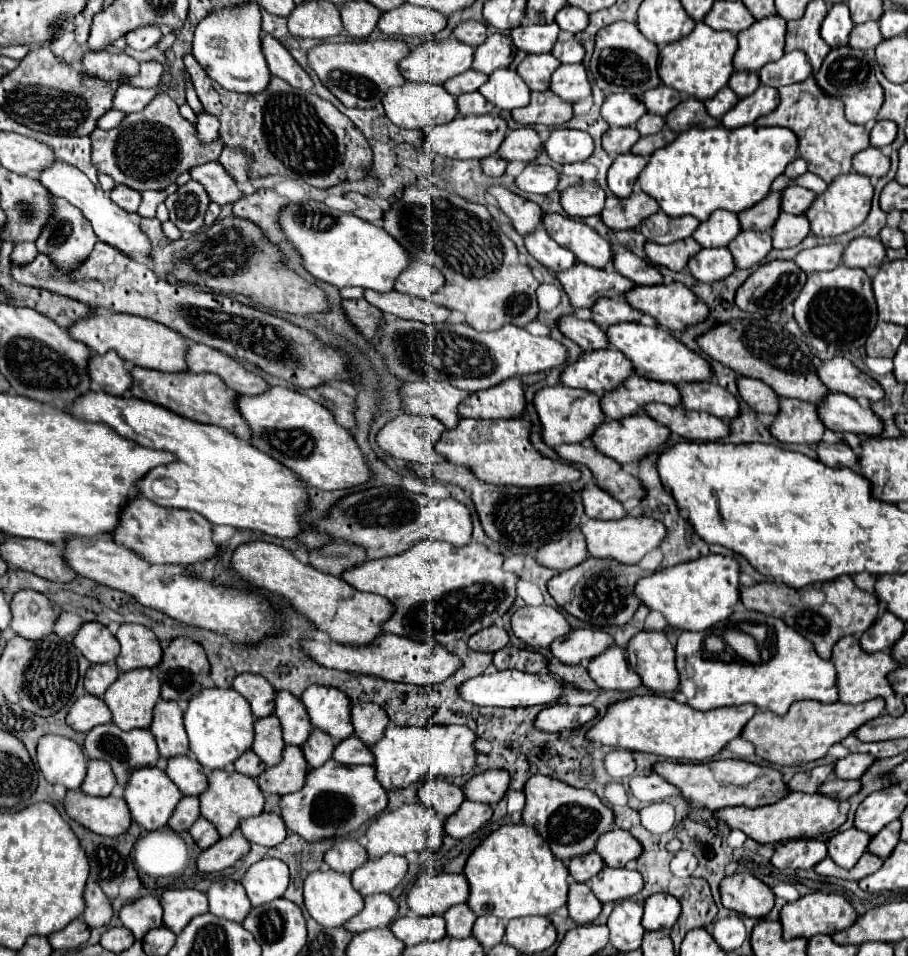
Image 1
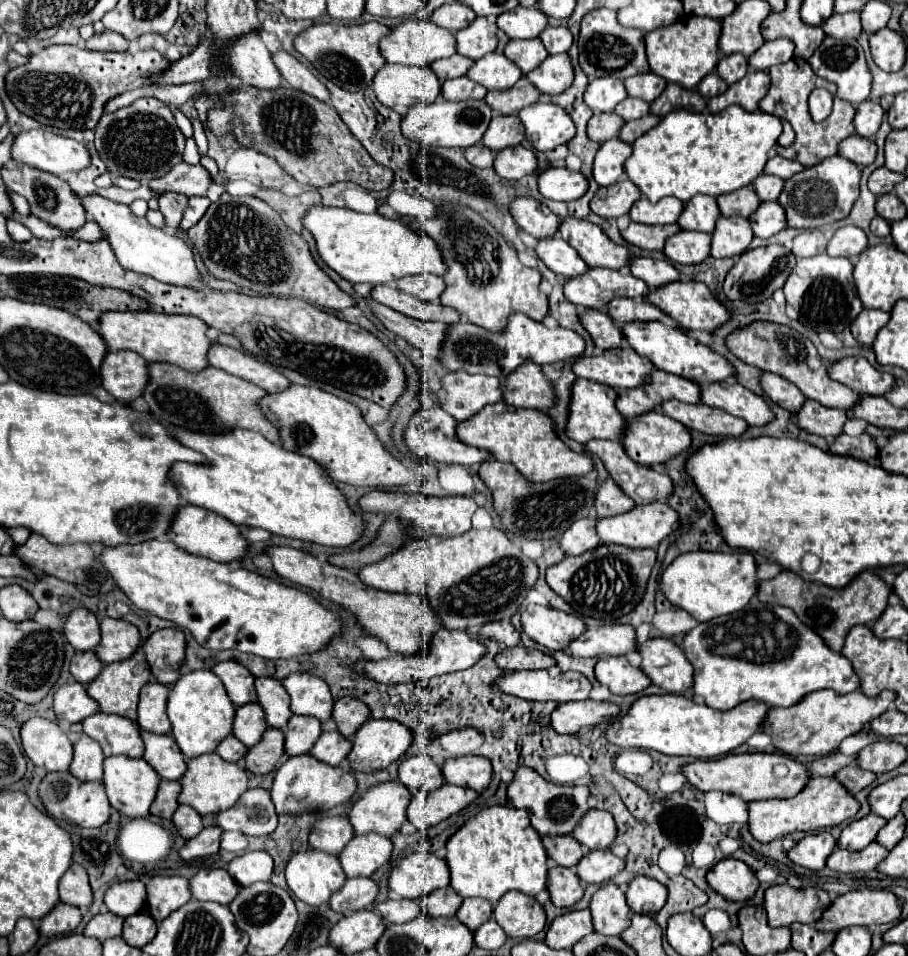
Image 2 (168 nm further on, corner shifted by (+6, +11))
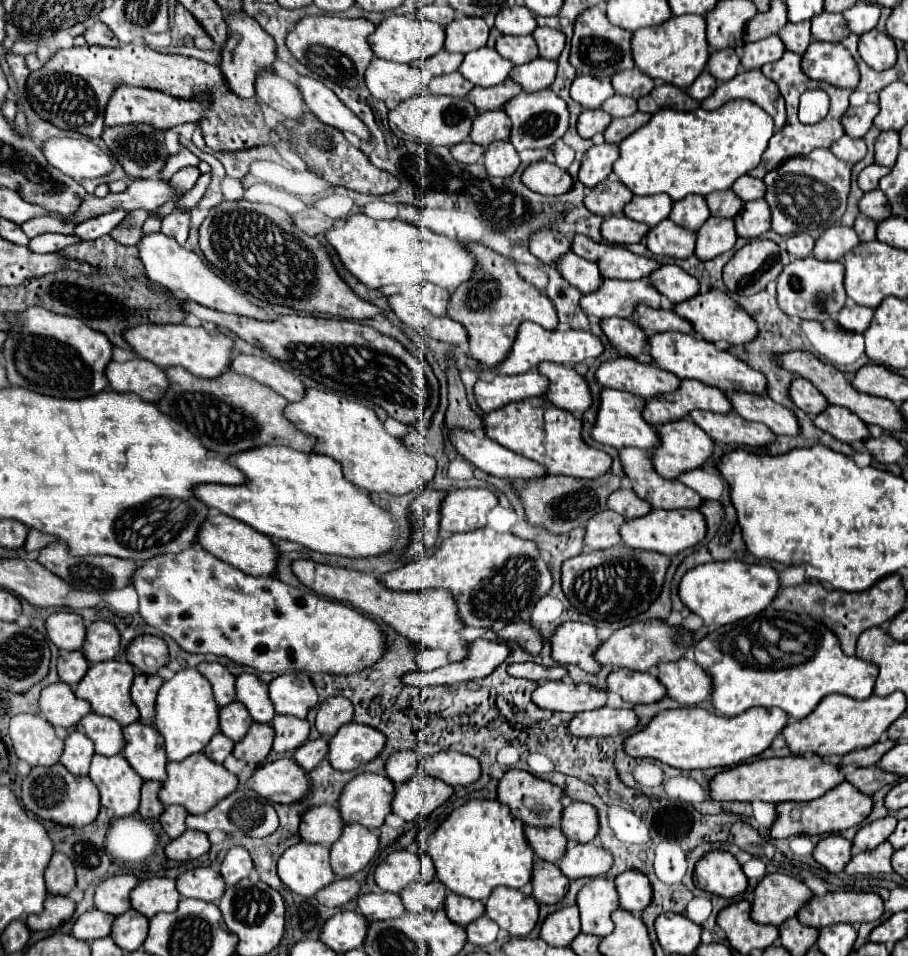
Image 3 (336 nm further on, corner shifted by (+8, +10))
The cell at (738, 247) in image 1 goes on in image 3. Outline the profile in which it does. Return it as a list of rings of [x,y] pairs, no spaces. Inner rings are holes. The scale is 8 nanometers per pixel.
[[[708,218],[702,228],[696,232],[696,248],[694,256],[700,260],[712,260],[724,252],[728,252],[736,242],[734,222],[728,218]]]

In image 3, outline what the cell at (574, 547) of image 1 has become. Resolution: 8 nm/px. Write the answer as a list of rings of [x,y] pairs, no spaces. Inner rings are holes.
[[[604,510],[596,514],[586,524],[586,548],[588,550],[606,550],[610,546],[622,544],[620,526],[626,522],[622,514],[614,514],[612,510]]]

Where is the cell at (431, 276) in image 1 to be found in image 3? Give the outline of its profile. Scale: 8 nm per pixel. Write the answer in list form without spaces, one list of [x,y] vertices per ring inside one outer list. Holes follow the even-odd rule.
[[[428,284],[428,286],[422,286],[422,290],[420,290],[420,302],[434,316],[446,316],[450,292],[444,288],[438,288],[434,284]]]

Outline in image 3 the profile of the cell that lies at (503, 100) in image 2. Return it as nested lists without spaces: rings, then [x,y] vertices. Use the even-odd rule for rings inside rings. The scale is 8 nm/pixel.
[[[502,82],[498,86],[488,86],[488,88],[482,88],[482,86],[474,86],[470,90],[470,94],[466,96],[468,102],[472,102],[476,106],[476,110],[480,112],[486,112],[486,110],[498,110],[502,108],[510,98],[514,98],[516,94],[520,94],[520,86],[516,82]]]

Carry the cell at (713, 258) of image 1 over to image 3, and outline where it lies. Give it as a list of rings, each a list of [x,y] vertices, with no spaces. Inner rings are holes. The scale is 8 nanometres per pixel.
[[[668,218],[650,228],[650,234],[646,234],[646,248],[656,256],[688,258],[694,254],[694,244],[696,234],[682,226],[676,226]]]

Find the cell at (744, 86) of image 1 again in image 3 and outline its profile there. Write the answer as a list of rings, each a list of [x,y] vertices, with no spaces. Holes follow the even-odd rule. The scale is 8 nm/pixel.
[[[734,48],[716,50],[716,52],[710,54],[706,66],[708,66],[708,72],[714,74],[714,78],[718,78],[720,82],[726,82],[726,80],[730,80],[738,74],[740,58],[738,58]]]

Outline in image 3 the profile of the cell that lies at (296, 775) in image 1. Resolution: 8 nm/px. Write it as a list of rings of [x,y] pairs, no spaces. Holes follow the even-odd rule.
[[[254,722],[246,736],[234,744],[232,754],[244,762],[250,764],[260,764],[266,760],[268,752],[272,750],[274,742],[274,730],[270,724],[258,724]]]

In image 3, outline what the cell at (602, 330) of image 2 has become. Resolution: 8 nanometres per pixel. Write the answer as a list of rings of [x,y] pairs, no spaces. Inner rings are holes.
[[[604,318],[600,322],[604,334],[612,342],[612,346],[622,354],[630,356],[642,364],[652,364],[652,356],[648,352],[648,334],[634,320],[620,318]]]

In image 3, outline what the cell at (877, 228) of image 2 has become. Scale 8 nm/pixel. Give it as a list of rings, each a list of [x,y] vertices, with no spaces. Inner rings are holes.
[[[858,214],[856,222],[854,222],[854,230],[862,242],[870,242],[876,238],[876,222],[864,214]]]

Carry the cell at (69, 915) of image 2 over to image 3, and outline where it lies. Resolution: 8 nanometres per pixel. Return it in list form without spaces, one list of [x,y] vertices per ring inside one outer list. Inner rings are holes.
[[[48,894],[42,914],[30,914],[26,924],[28,924],[30,930],[54,930],[62,922],[72,918],[74,908],[76,908],[76,904],[70,896]]]

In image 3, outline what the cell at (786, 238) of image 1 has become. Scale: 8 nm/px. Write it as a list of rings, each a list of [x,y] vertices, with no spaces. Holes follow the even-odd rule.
[[[764,200],[746,202],[740,214],[734,218],[736,234],[742,238],[758,238],[770,230],[770,208]]]

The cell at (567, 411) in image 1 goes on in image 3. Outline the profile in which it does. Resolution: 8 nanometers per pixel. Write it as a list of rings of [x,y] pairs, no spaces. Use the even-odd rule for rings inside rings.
[[[604,388],[598,418],[596,418],[596,424],[592,428],[594,440],[602,442],[602,444],[610,444],[614,448],[626,448],[626,446],[634,446],[634,448],[640,448],[640,450],[656,448],[660,444],[660,438],[658,438],[656,428],[642,418],[644,404],[646,404],[646,400],[642,396],[634,396],[630,392]]]

